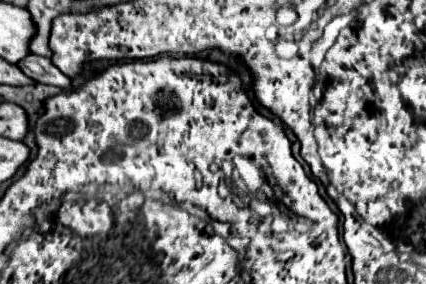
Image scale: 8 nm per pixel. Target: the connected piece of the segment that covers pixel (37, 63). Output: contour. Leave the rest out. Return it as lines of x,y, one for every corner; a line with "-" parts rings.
30,54
26,56
26,60
22,60
22,64
18,66
26,76
30,76
32,80
40,82
40,84
50,84
50,86
58,86
62,90
70,90
72,88
72,80
62,74
50,60

